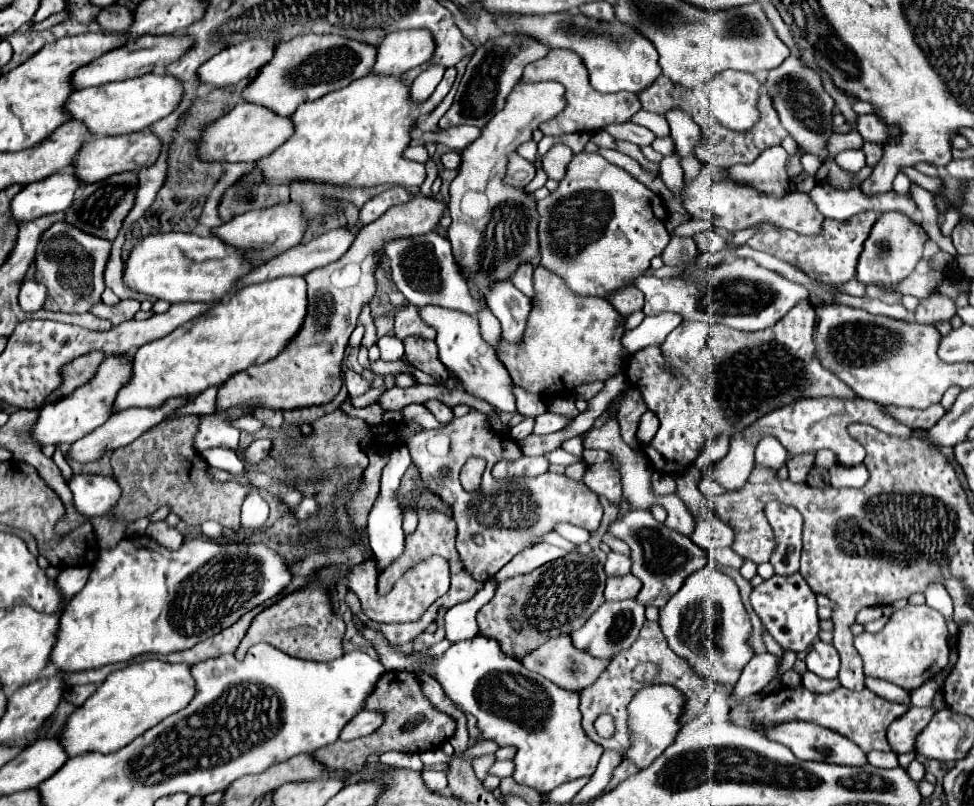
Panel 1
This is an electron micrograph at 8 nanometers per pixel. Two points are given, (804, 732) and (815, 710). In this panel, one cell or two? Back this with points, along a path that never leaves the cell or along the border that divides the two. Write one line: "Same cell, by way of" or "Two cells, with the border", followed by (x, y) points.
Two cells, with the border (765, 730), (769, 727), (777, 726), (779, 723), (798, 720), (800, 722), (816, 723), (846, 738)

